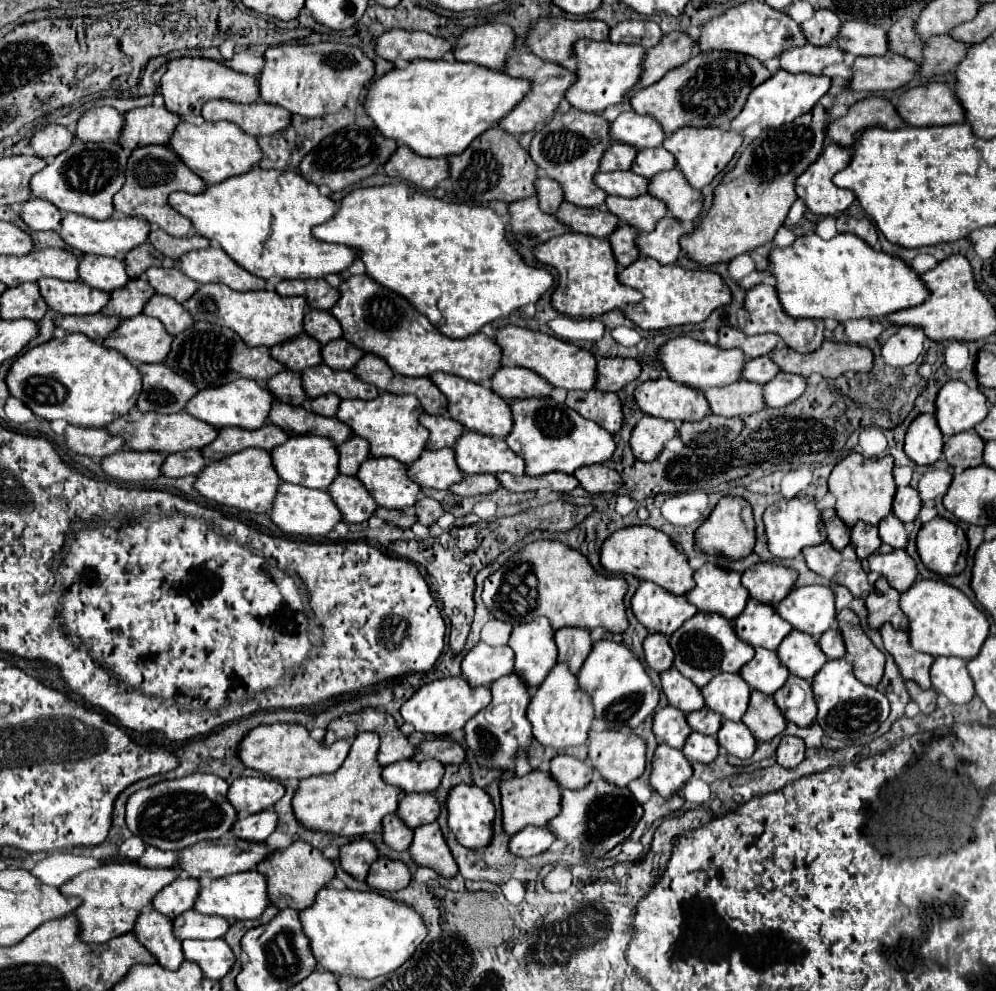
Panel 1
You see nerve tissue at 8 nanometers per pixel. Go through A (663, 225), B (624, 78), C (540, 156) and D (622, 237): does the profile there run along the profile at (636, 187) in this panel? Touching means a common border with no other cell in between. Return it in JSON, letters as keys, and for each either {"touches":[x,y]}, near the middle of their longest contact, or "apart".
{"A":"apart","B":"apart","C":{"touches":[597,185]},"D":"apart"}

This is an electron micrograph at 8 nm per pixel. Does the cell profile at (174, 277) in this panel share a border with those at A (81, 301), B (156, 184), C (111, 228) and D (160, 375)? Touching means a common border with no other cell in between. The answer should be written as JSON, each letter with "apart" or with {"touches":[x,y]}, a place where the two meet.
{"A":"apart","B":"apart","C":"apart","D":"apart"}

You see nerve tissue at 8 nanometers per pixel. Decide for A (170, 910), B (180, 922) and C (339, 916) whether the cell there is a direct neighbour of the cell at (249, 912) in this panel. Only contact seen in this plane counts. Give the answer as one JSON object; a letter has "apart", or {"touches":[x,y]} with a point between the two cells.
{"A":{"touches":[197,895]},"B":{"touches":[212,915]},"C":"apart"}

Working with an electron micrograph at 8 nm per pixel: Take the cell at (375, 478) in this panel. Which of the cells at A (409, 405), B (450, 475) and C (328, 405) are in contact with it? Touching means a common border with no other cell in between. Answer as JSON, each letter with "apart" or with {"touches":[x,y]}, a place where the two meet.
{"A":{"touches":[389,457]},"B":{"touches":[411,479]},"C":"apart"}

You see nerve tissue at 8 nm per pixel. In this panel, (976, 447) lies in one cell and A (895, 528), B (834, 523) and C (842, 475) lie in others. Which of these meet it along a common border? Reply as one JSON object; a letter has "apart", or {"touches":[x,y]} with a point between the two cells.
{"A":"apart","B":"apart","C":"apart"}

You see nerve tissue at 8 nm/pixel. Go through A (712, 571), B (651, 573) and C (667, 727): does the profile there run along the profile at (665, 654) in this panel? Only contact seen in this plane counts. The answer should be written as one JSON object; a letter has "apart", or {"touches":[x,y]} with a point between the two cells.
{"A":"apart","B":"apart","C":"apart"}

